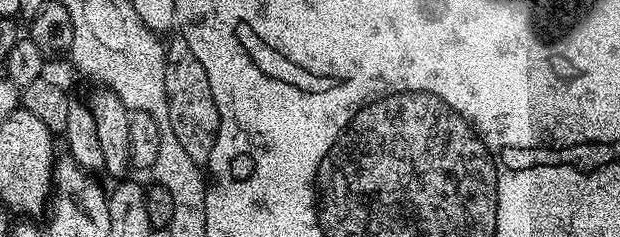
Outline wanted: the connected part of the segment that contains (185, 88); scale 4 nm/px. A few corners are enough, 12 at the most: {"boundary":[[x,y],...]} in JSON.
{"boundary":[[180,35],[166,45],[168,129],[199,167],[218,137],[216,99]]}

